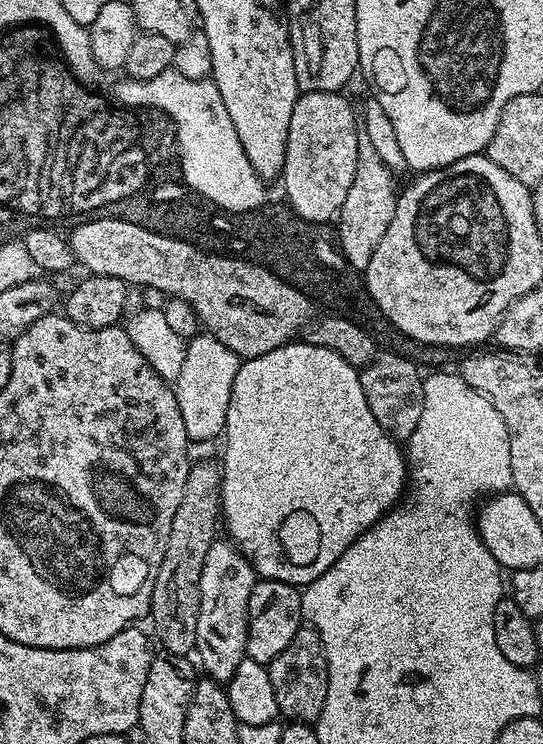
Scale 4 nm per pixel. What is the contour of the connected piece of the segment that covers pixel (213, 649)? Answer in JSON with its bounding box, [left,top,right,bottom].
[195,539,258,682]

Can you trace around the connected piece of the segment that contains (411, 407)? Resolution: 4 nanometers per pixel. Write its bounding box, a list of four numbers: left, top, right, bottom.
[360,352,424,441]

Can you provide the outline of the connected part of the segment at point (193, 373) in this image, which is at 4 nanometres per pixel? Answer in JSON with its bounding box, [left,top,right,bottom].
[174,334,241,441]

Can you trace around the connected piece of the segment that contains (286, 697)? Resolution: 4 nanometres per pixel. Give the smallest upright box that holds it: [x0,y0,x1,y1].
[267,626,328,724]

